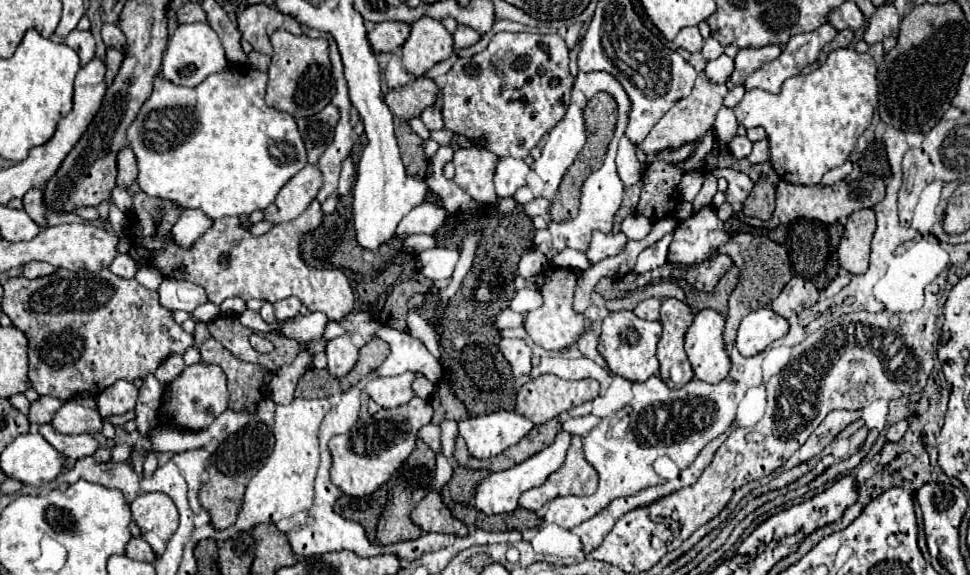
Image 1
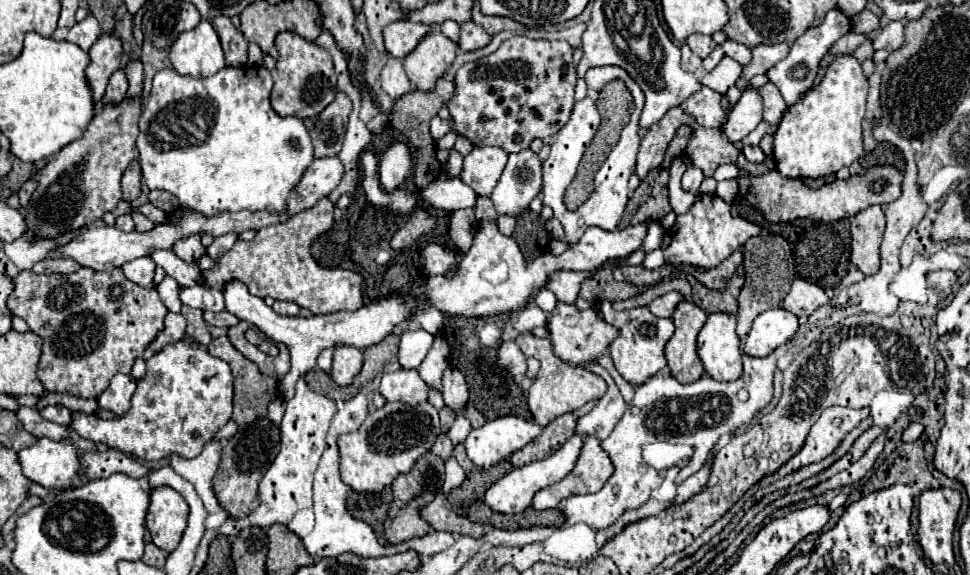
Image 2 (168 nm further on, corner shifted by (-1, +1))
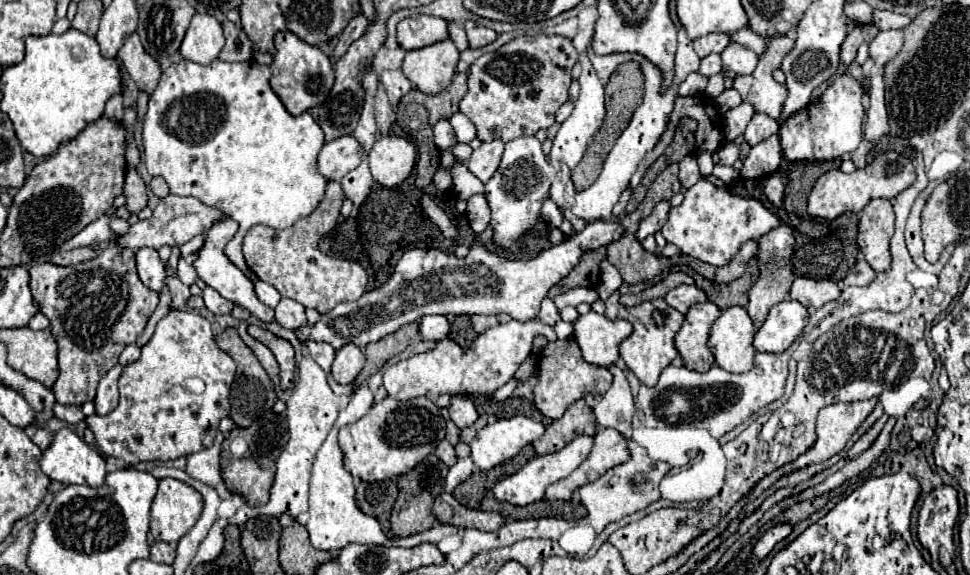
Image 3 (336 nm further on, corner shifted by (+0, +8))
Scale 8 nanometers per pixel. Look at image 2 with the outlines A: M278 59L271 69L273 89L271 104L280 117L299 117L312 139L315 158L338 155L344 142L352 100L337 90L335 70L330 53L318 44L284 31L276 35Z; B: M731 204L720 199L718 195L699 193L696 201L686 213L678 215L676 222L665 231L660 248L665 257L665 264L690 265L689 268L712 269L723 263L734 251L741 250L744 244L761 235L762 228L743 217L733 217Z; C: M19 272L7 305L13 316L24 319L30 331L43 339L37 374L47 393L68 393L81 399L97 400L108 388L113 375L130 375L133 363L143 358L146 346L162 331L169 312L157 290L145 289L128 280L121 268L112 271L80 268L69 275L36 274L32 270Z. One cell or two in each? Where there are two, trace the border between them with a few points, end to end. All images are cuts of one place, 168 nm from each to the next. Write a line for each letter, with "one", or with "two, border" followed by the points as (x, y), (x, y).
A: two, border (337, 90), (333, 99), (320, 112), (302, 119)
B: one
C: one

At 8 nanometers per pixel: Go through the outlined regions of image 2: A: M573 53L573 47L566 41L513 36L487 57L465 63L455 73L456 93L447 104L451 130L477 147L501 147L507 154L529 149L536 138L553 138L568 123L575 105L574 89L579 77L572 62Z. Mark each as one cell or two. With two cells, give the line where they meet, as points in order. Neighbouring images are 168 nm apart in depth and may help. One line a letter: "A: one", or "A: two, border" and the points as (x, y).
A: one

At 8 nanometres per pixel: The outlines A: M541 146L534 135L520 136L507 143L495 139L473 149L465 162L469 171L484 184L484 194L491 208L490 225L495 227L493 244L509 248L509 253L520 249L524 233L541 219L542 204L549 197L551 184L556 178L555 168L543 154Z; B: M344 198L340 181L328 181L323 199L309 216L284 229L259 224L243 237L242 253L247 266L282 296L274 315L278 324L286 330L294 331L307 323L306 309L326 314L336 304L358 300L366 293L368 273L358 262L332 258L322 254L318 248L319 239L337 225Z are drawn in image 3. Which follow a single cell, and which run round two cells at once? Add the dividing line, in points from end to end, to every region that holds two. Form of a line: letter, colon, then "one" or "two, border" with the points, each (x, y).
A: two, border (504, 143), (498, 166), (486, 182), (486, 185)
B: two, border (282, 298), (291, 297), (298, 301), (305, 309)

